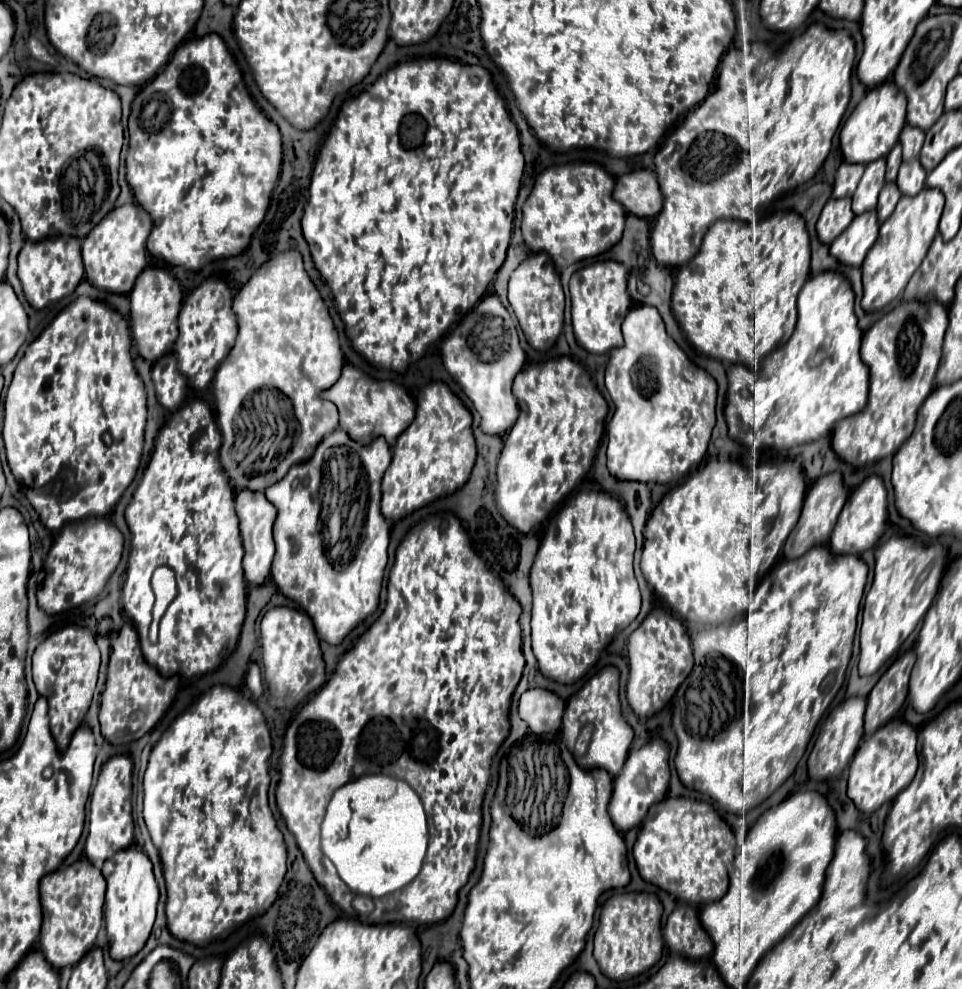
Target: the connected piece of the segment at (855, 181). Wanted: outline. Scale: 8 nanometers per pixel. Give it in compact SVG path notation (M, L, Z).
M843 163L837 169L835 175L835 187L833 187L833 197L841 199L841 197L851 197L861 181L861 173L865 171L863 165L853 165L853 163Z

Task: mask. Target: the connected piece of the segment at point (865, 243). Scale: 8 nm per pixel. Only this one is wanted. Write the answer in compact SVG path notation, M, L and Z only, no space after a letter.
M875 211L857 215L851 221L849 229L845 229L845 233L841 233L841 237L837 237L831 243L829 251L839 263L861 267L867 251L877 241L877 233L879 233L879 221Z

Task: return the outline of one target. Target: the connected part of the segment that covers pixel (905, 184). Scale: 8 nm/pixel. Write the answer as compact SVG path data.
M913 159L909 163L903 163L899 169L899 177L897 177L897 187L901 189L903 195L917 195L923 187L925 187L925 169L921 167L919 159Z

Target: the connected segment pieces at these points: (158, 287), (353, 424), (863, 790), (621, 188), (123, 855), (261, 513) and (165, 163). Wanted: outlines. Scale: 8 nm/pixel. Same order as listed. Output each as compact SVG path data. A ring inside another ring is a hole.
M149 267L141 273L141 277L137 277L129 299L131 299L131 323L129 323L131 339L133 339L139 355L145 361L155 363L167 351L171 351L171 347L177 339L177 315L179 315L181 301L183 301L181 287L169 271Z
M353 365L343 367L339 381L325 393L325 397L337 405L339 429L347 431L349 437L361 445L369 445L369 441L383 437L387 445L393 447L393 441L397 441L415 417L416 402L403 387L391 381L373 381Z
M893 719L867 737L857 749L849 767L849 789L847 795L855 807L863 813L877 811L883 803L893 801L909 781L913 781L917 771L917 731L903 719Z
M639 169L617 179L613 199L625 205L627 213L651 219L661 211L661 189L653 171Z
M137 847L123 849L105 861L103 877L107 881L105 929L109 939L109 955L115 961L125 961L137 955L151 935L159 901L159 887L153 877L153 865L149 857Z
M249 489L237 491L235 497L235 509L237 509L237 517L239 517L239 525L241 525L241 537L243 537L243 547L245 547L245 559L243 559L243 567L245 567L245 579L251 587L259 587L263 585L269 575L271 575L271 563L273 563L273 555L275 555L275 543L273 543L273 523L277 517L277 509L267 501L267 497L263 493L253 493Z
M211 33L211 35L205 35L201 39L191 39L191 41L183 43L177 49L177 53L173 53L169 65L151 83L147 83L139 91L139 95L135 97L133 113L131 113L131 121L129 121L129 131L131 131L131 137L129 137L129 153L127 153L127 183L133 189L133 195L135 195L137 203L153 217L153 231L151 231L151 235L147 239L149 253L153 257L157 257L157 259L163 259L165 263L169 263L173 267L183 267L187 271L199 271L203 265L207 265L209 261L215 261L215 259L227 259L227 257L241 255L249 247L253 231L261 225L261 221L263 221L263 217L267 213L273 189L277 185L277 177L281 173L281 135L279 135L277 125L273 121L269 121L261 113L261 109L253 103L253 99L249 97L249 93L245 89L245 83L241 79L241 73L239 73L231 53L227 51L227 47L225 47L225 43L223 43L223 39L219 35ZM151 101L161 101L167 107L167 117L165 117L165 121L161 121L163 125L155 133L145 131L141 127L141 123L137 121L137 113L143 113L143 107L149 105Z

